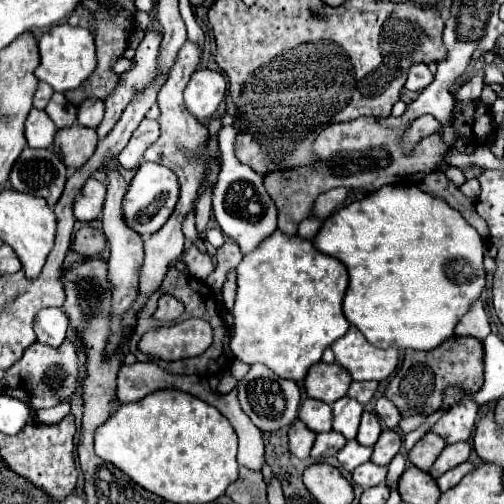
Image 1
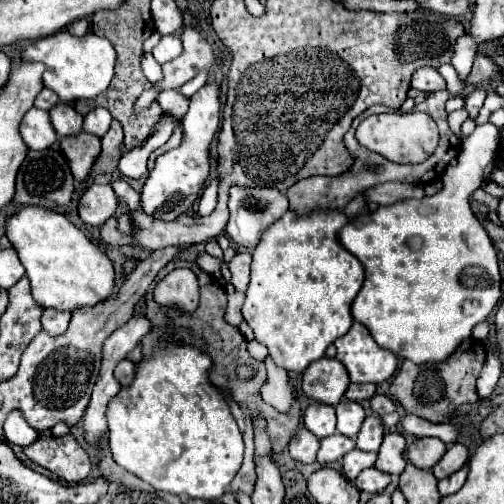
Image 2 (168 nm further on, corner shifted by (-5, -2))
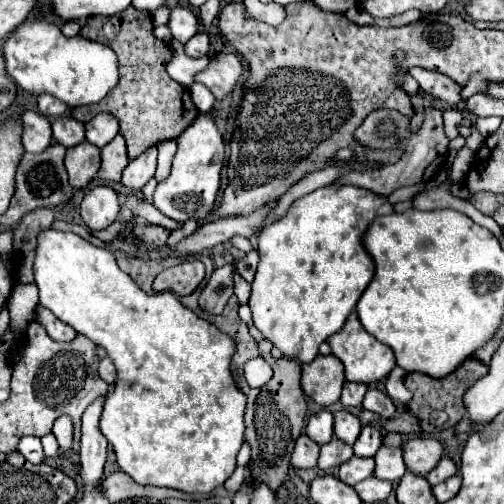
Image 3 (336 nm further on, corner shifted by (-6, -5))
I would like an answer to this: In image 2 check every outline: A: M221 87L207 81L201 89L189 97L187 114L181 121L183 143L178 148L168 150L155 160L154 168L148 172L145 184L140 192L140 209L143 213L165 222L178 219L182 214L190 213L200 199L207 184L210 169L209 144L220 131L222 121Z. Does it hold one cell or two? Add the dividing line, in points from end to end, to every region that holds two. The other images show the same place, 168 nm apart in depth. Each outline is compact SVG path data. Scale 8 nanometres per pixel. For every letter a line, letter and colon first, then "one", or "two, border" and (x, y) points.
A: one

